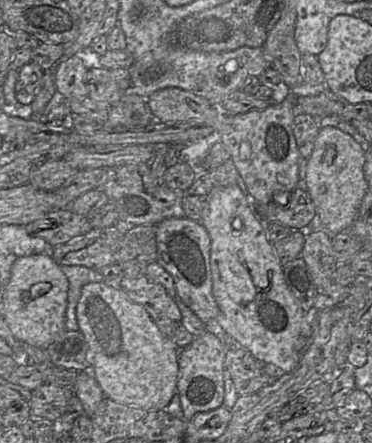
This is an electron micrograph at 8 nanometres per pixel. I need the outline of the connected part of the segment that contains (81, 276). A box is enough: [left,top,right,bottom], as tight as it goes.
[60,266,106,331]

